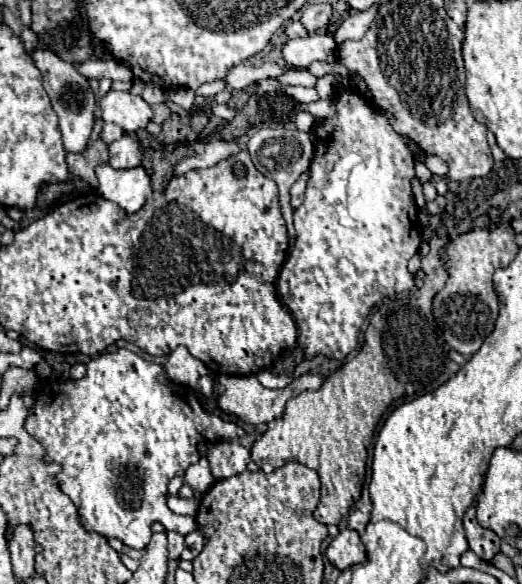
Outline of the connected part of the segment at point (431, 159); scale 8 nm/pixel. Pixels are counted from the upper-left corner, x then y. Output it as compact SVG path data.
M428 156L428 158L426 158L426 166L428 166L430 172L436 174L436 176L444 176L444 174L446 174L446 164L444 164L444 160L440 160L440 158L436 158L436 156Z

